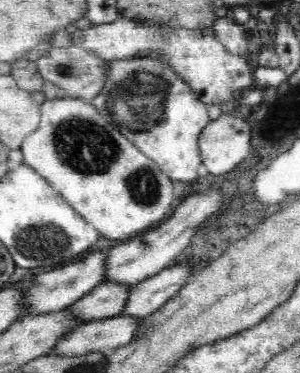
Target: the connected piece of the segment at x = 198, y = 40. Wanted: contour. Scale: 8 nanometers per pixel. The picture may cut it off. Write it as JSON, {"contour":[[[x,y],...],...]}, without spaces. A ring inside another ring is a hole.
{"contour":[[[121,16],[111,23],[92,24],[86,30],[73,30],[73,37],[73,45],[105,60],[122,60],[147,54],[167,60],[181,80],[187,82],[191,92],[204,104],[221,105],[223,101],[233,99],[231,93],[234,90],[244,91],[255,85],[249,57],[229,53],[212,28],[169,29],[162,23],[157,25],[152,21],[131,21],[131,18]]]}

